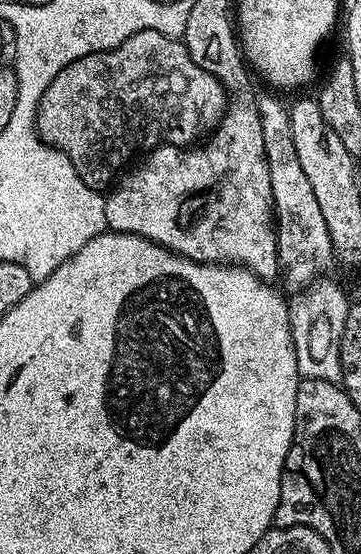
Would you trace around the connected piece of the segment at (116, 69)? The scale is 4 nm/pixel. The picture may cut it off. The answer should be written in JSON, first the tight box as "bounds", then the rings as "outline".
{"bounds":[35,30,228,192],"outline":[[[146,30],[129,36],[117,48],[61,68],[41,96],[35,130],[43,141],[69,156],[89,188],[103,192],[138,150],[150,152],[164,144],[187,148],[206,139],[228,105],[228,91],[195,63],[180,39]]]}

